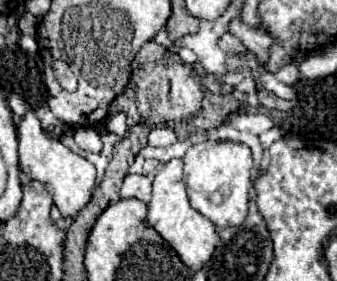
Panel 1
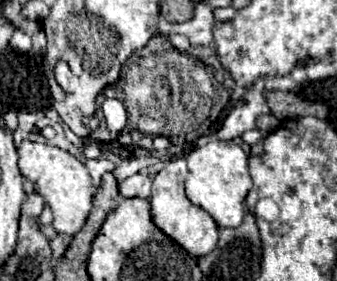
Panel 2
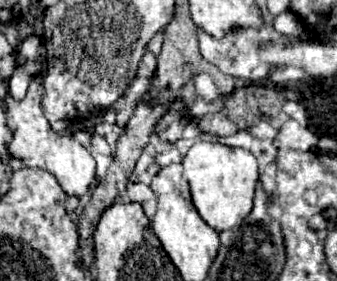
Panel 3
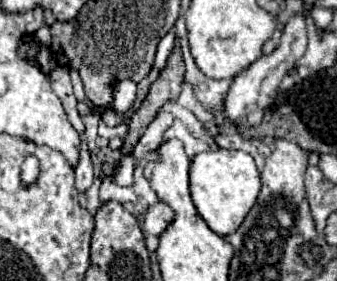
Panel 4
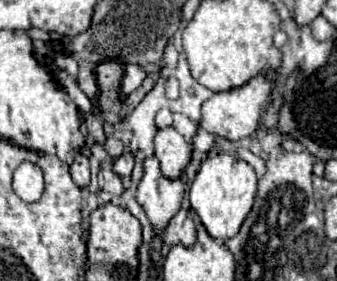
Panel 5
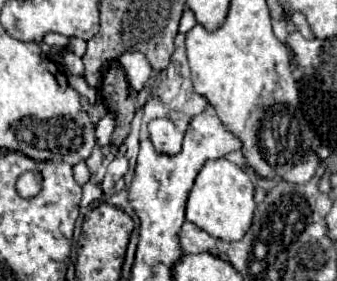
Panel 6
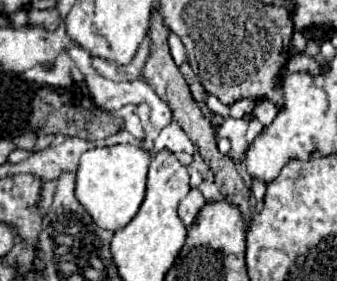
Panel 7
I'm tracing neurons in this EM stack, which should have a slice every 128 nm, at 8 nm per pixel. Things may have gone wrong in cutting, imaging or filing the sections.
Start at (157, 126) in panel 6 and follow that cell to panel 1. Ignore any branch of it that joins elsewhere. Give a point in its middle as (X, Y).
(170, 212)

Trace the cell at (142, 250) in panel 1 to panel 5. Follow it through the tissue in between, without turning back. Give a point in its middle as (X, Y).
(115, 236)

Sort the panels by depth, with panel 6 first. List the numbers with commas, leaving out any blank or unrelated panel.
6, 5, 4, 7, 3, 1, 2

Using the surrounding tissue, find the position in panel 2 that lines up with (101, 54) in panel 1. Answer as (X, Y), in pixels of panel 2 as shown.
(100, 56)

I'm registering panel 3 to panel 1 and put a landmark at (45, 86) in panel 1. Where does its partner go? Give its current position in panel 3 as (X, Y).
(42, 89)

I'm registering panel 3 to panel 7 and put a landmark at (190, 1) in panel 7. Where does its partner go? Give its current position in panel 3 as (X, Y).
(145, 0)

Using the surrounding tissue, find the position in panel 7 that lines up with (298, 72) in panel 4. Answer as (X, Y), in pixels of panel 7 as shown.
(38, 72)

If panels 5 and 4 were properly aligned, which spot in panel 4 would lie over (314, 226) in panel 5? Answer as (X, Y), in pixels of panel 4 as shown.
(317, 229)

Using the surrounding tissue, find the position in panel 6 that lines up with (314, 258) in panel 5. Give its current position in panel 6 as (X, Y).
(318, 260)

